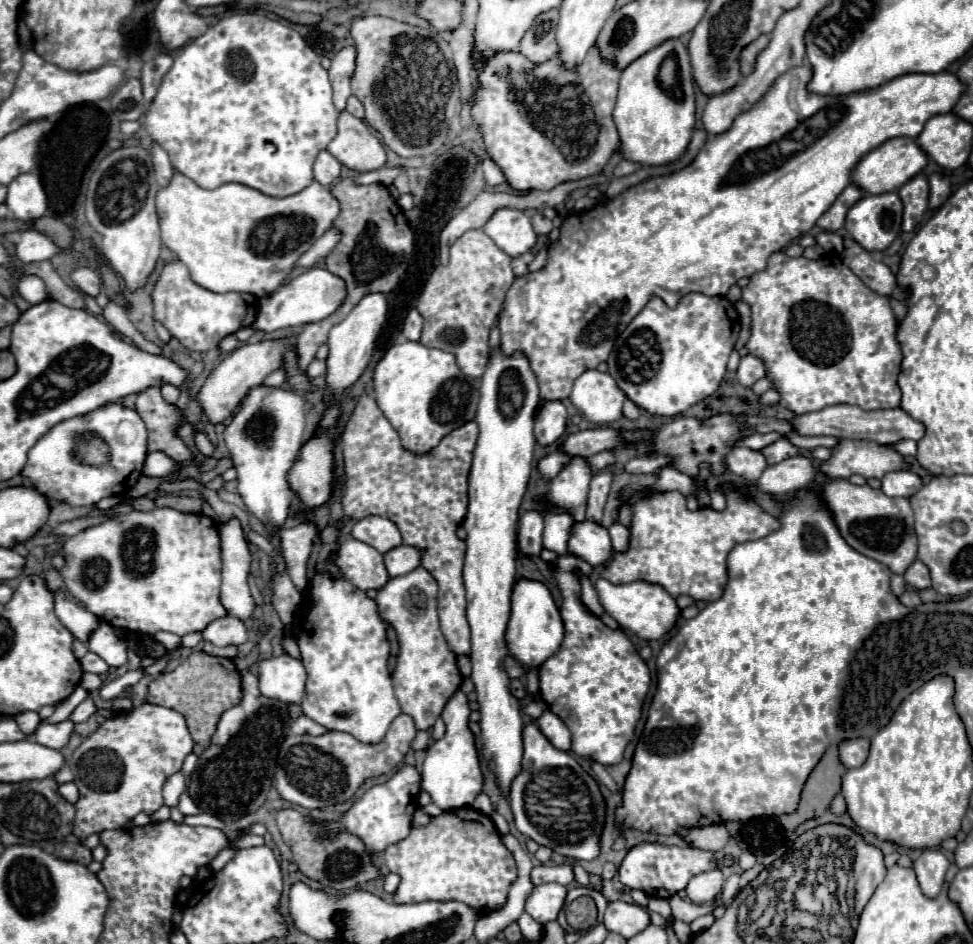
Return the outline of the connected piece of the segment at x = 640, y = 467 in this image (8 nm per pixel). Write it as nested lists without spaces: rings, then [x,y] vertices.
[[[649,456],[631,458],[631,460],[625,464],[625,470],[627,470],[627,472],[633,472],[633,474],[639,474],[639,472],[655,472],[657,468],[667,466],[671,461],[672,457],[670,456],[659,456],[659,458],[649,458]]]

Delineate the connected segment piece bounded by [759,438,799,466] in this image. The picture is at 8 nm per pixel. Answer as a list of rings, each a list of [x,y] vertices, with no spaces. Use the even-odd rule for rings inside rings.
[[[779,438],[779,440],[775,440],[775,442],[769,444],[769,446],[765,446],[765,448],[759,450],[759,452],[765,456],[767,466],[773,466],[773,464],[785,460],[785,458],[797,456],[797,454],[799,454],[799,448],[797,448],[795,444],[791,444],[787,438]]]

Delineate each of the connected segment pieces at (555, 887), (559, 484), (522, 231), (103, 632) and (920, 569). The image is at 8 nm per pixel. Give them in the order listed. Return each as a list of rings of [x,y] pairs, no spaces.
[[[555,882],[535,886],[531,896],[527,898],[525,912],[539,924],[557,920],[557,914],[565,902],[565,894],[567,894],[567,888],[561,884],[555,884]]]
[[[573,456],[573,460],[549,482],[547,496],[557,506],[567,508],[575,522],[583,522],[591,478],[593,468],[589,460],[583,456]]]
[[[499,208],[499,212],[487,220],[483,232],[509,256],[521,256],[537,242],[531,218],[525,212],[515,212],[515,208]]]
[[[101,622],[95,628],[95,632],[91,632],[87,646],[89,646],[91,652],[99,654],[111,668],[123,666],[127,662],[127,646],[115,634],[113,626],[109,626],[107,622]]]
[[[915,560],[907,572],[905,572],[905,580],[909,586],[917,588],[917,590],[923,590],[923,588],[929,588],[931,586],[931,576],[929,576],[929,568],[921,562],[921,560]]]

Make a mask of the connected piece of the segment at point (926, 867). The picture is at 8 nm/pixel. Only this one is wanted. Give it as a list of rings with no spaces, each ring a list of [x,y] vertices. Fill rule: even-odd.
[[[923,850],[923,854],[913,864],[919,888],[927,898],[939,896],[945,886],[945,874],[949,868],[949,860],[939,850]]]

